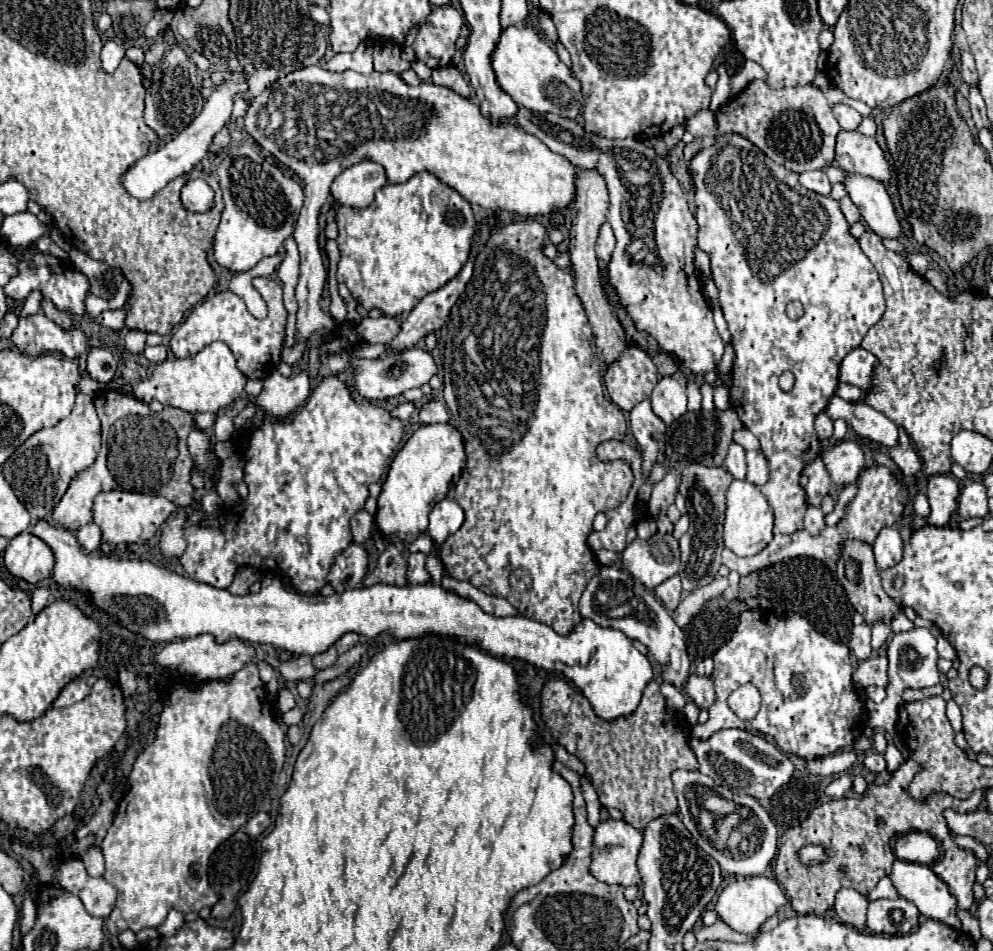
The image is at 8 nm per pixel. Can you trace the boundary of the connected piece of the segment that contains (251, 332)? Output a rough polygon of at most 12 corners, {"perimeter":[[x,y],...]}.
{"perimeter":[[281,284],[253,286],[269,314],[255,320],[229,290],[197,304],[171,338],[177,358],[221,340],[247,378],[281,362]]}

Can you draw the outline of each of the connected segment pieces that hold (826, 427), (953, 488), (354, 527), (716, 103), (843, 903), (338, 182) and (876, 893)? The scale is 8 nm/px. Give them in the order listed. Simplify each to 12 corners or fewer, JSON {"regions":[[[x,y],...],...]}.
{"regions":[[[821,412],[815,420],[817,436],[833,436],[833,420]],[[949,474],[927,478],[927,524],[945,526],[959,486]],[[365,510],[351,518],[351,532],[357,544],[371,538],[375,518]],[[724,64],[717,66],[717,86],[711,110],[717,112],[729,98],[729,76]],[[851,888],[835,896],[835,912],[857,930],[865,928],[867,900]],[[365,160],[331,184],[339,204],[365,208],[387,184],[385,168]],[[881,878],[879,884],[867,894],[867,900],[897,898],[889,878]]]}

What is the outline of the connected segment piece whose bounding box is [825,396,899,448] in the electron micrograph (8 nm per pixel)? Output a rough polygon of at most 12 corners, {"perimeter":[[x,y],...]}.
{"perimeter":[[833,396],[825,412],[847,420],[859,436],[887,448],[899,444],[897,426],[867,404]]}

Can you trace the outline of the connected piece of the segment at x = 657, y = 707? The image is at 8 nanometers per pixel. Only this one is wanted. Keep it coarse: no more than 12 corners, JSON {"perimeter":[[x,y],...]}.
{"perimeter":[[567,680],[541,692],[553,738],[605,808],[643,832],[679,814],[671,774],[699,770],[655,680],[607,722]]}

